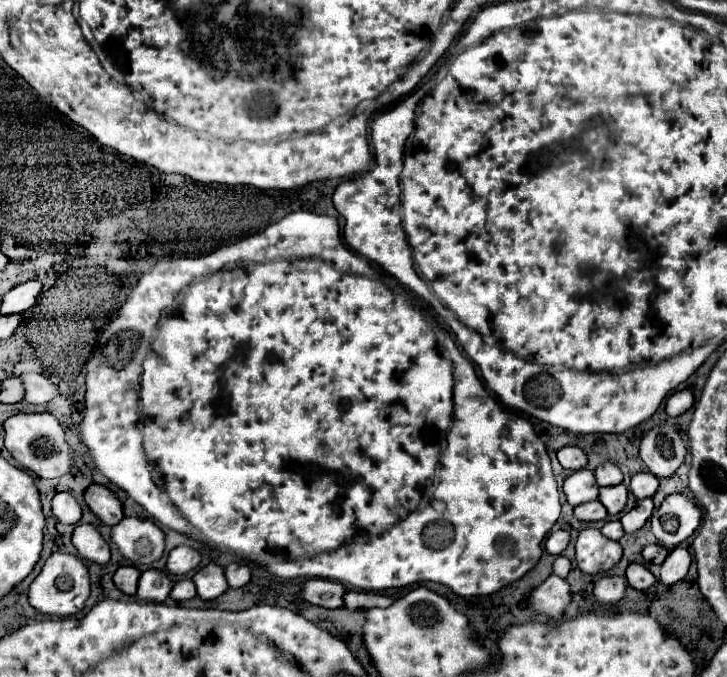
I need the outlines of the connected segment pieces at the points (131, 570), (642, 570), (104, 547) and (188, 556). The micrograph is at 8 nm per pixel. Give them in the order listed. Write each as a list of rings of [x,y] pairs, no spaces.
[[[121,566],[115,576],[113,576],[113,582],[115,586],[123,592],[123,594],[129,594],[133,596],[135,590],[137,590],[137,580],[139,580],[141,572],[135,568],[135,566]]]
[[[637,562],[627,566],[625,576],[627,576],[629,586],[635,588],[635,590],[647,590],[647,588],[651,588],[657,582],[655,576],[647,570],[647,566],[645,564],[637,564]]]
[[[77,524],[73,532],[73,546],[77,548],[79,556],[91,560],[95,564],[107,564],[111,558],[109,544],[93,524]]]
[[[177,546],[177,548],[173,548],[169,552],[167,572],[169,574],[177,574],[177,576],[185,576],[191,570],[195,570],[199,562],[201,562],[199,550],[191,548],[191,546]]]

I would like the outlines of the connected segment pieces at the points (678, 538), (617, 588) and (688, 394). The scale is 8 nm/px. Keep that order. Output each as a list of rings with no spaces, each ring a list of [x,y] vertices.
[[[669,494],[651,516],[651,530],[659,544],[675,548],[685,542],[701,524],[701,508],[685,494]]]
[[[605,574],[595,582],[593,594],[595,594],[597,602],[601,602],[601,604],[615,604],[623,598],[625,588],[627,588],[627,582],[623,576]]]
[[[681,390],[681,392],[675,392],[667,398],[667,404],[665,404],[665,410],[669,416],[679,416],[683,412],[687,412],[691,406],[695,404],[695,398],[693,398],[693,392],[691,390]]]

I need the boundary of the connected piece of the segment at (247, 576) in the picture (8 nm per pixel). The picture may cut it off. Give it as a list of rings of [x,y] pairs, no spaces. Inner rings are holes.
[[[233,562],[233,564],[225,566],[225,576],[227,576],[227,582],[231,588],[241,588],[251,580],[251,568],[249,568],[249,564]]]

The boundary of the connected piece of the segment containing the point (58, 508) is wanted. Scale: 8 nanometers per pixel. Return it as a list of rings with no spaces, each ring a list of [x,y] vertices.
[[[59,492],[53,498],[53,514],[63,524],[77,524],[81,520],[81,506],[69,492]]]

